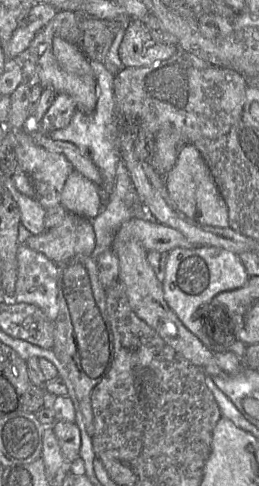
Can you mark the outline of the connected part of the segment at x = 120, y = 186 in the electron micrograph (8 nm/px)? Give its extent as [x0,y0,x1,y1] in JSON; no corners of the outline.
[90,159,140,260]

